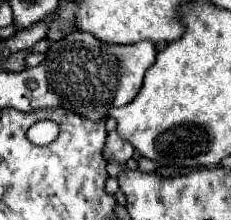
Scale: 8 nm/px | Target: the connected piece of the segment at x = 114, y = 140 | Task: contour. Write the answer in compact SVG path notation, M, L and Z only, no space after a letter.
M112 130L106 140L104 158L114 160L114 162L126 162L132 156L134 156L134 146L130 142L124 142L124 138L120 138L118 130Z

